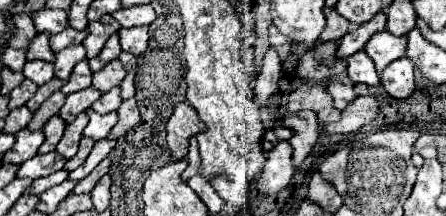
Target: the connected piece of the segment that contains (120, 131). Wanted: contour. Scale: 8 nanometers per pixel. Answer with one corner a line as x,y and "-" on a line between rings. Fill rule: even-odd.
129,98
129,100
123,100
119,110
119,122
115,124
115,128
111,130
109,138
121,138
125,136
133,126
139,124
139,110
137,110
137,104
135,104
135,98

